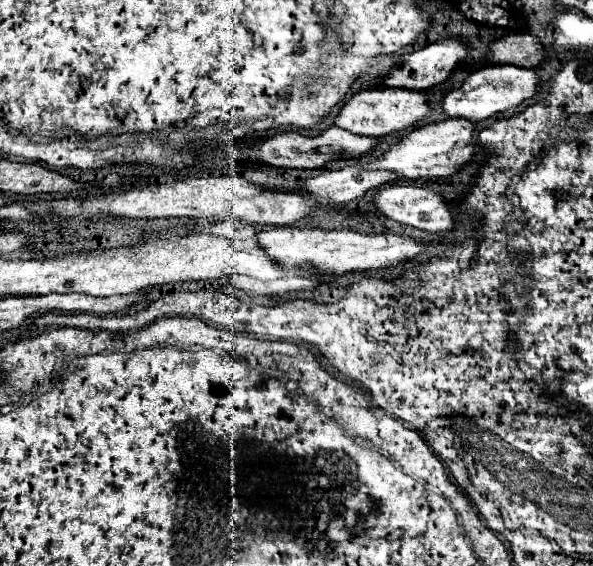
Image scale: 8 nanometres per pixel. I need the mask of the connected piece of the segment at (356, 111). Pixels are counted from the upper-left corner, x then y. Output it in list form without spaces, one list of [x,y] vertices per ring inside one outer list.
[[[379,88],[379,90],[363,90],[355,92],[339,110],[335,118],[335,126],[349,130],[361,136],[385,136],[389,132],[399,132],[411,128],[421,118],[429,114],[425,104],[425,96],[415,90],[399,90],[399,88]]]

